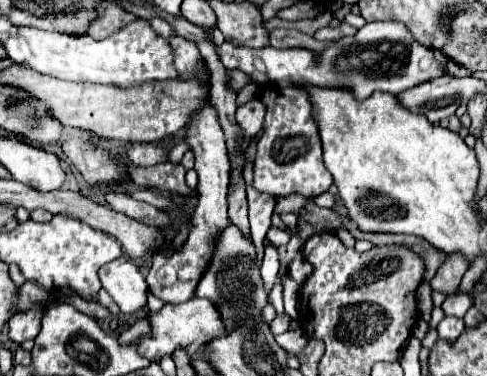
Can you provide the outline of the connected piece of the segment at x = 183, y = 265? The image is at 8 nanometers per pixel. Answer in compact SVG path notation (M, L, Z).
M206 102L198 112L192 114L192 118L184 130L186 130L184 142L188 144L188 148L194 152L194 158L196 158L194 170L198 172L200 200L198 200L196 210L192 212L192 230L186 240L186 248L182 252L154 256L150 272L146 276L150 292L156 298L160 298L162 302L170 302L170 304L180 304L180 302L186 302L192 298L194 284L198 284L198 276L202 276L202 272L206 270L206 264L210 262L214 238L226 226L226 222L230 222L228 214L226 214L226 210L228 210L226 188L228 188L230 160L226 154L224 132L218 122L218 112L214 110L214 106L210 102Z

